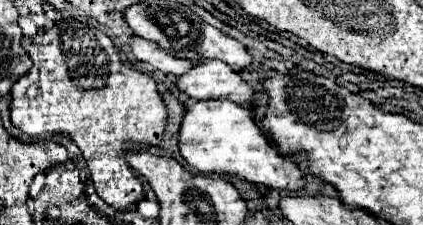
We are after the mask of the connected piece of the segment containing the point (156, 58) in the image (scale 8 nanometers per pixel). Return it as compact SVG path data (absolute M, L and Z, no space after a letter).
M137 35L131 37L129 45L131 45L131 53L139 61L145 61L145 63L153 65L155 69L159 69L165 75L183 75L185 71L191 69L191 65L195 65L195 61L191 61L191 59L177 59L177 57L169 55L167 51L163 51L153 41L147 41L147 39L137 37Z

